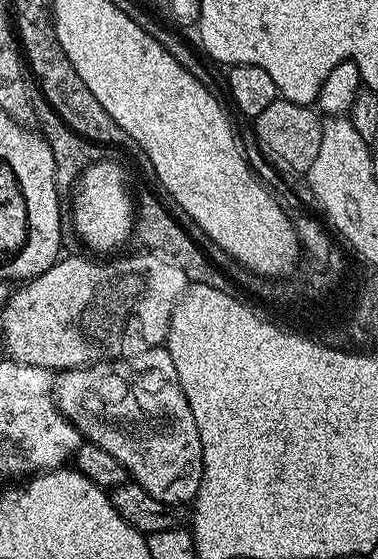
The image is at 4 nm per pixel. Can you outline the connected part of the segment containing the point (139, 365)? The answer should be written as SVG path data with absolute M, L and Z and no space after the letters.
M167 346L152 347L149 351L140 351L137 355L130 356L129 359L112 362L101 361L59 372L52 388L52 400L57 409L76 426L87 442L111 453L128 471L131 482L146 489L150 497L169 505L191 504L202 481L202 441L200 430L194 421L194 413L190 413L186 393L182 393L178 369L174 369L174 361Z

